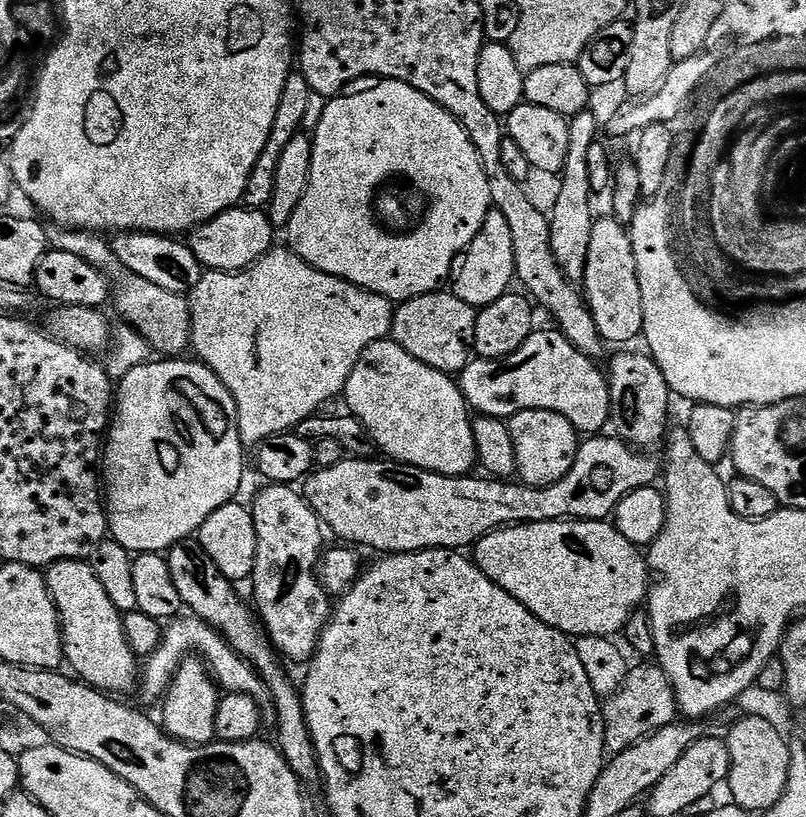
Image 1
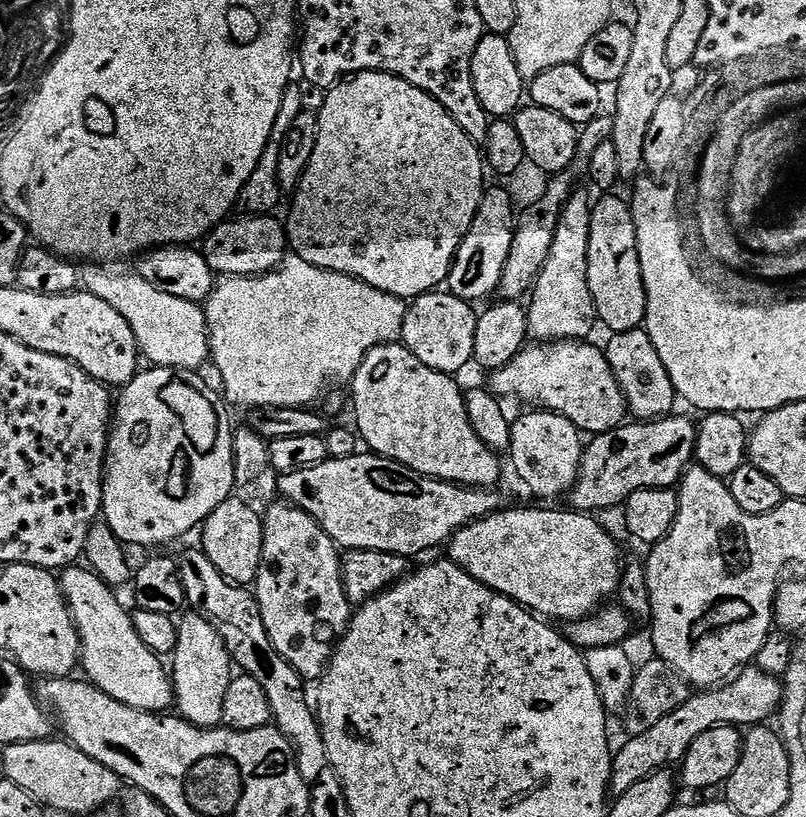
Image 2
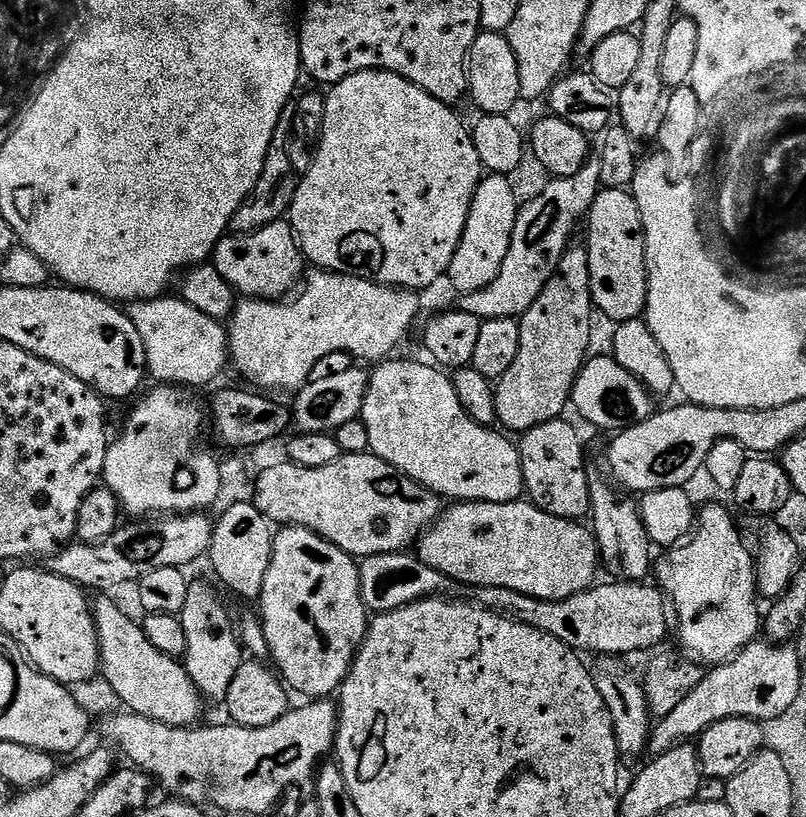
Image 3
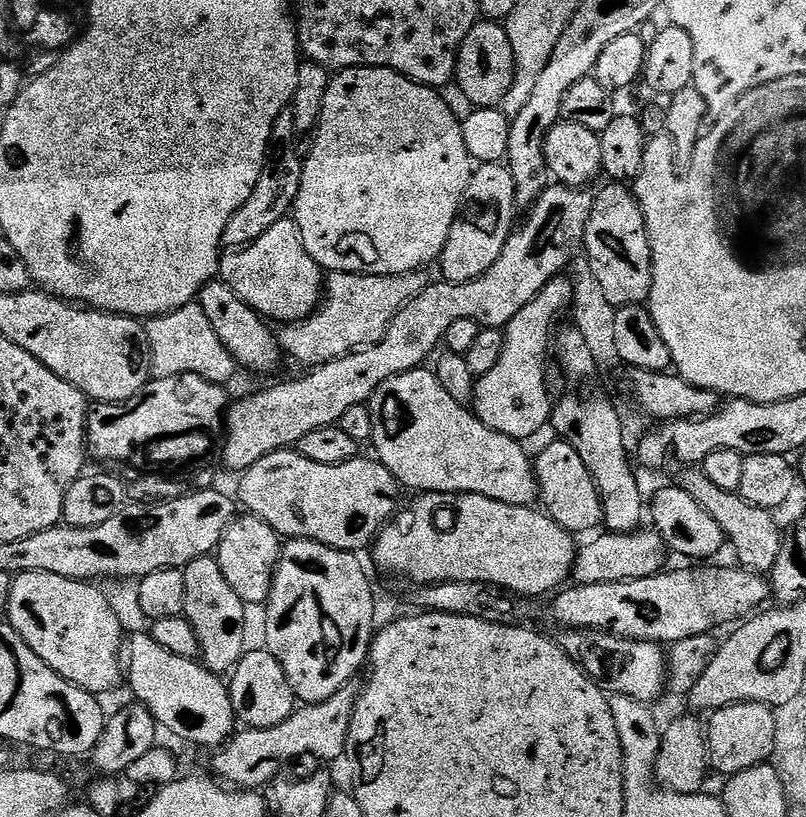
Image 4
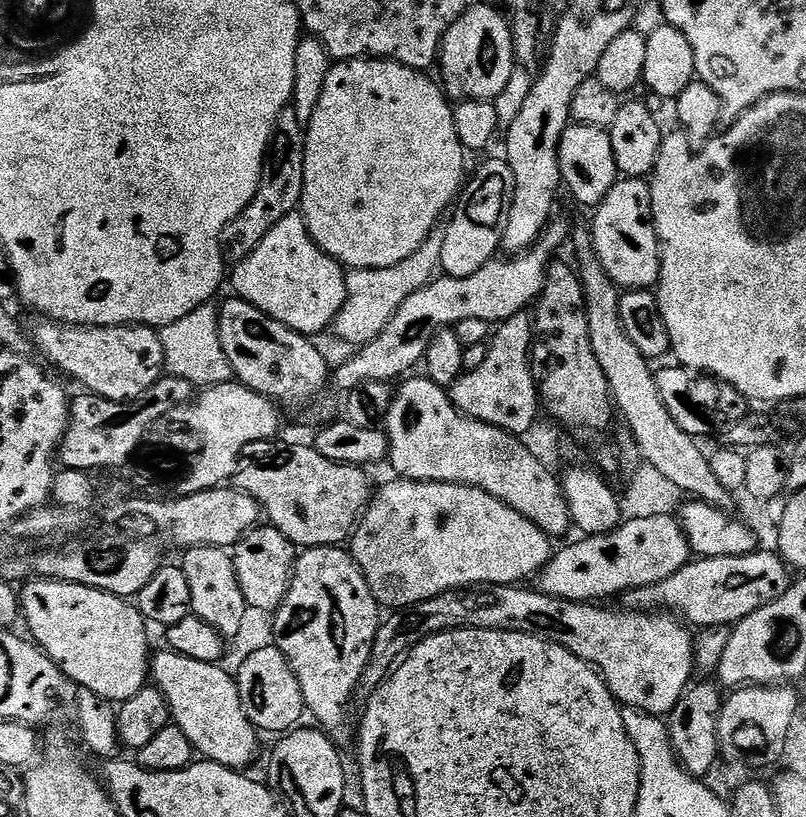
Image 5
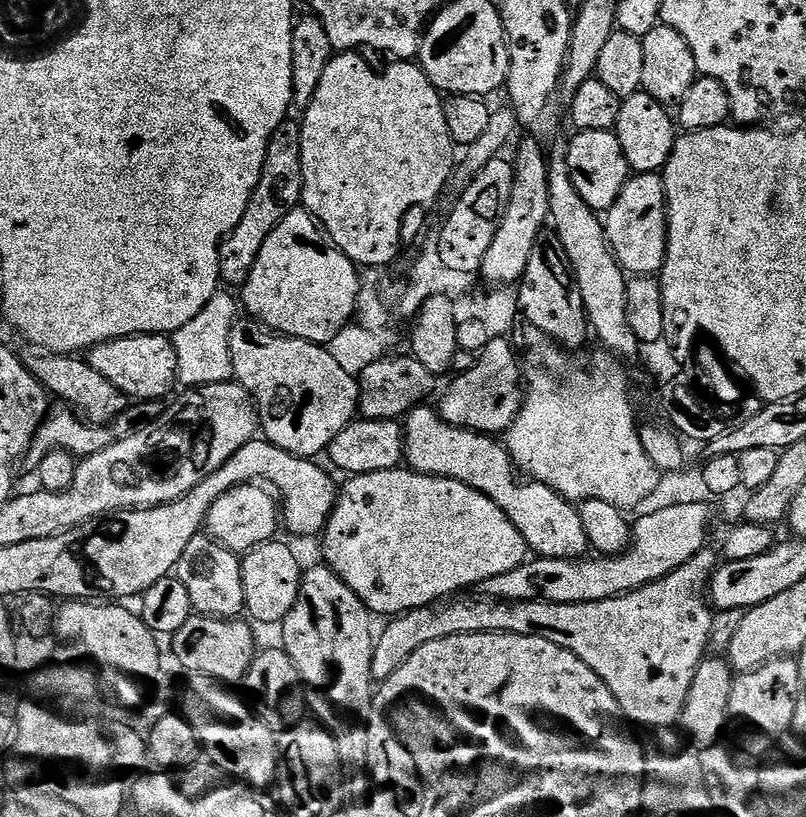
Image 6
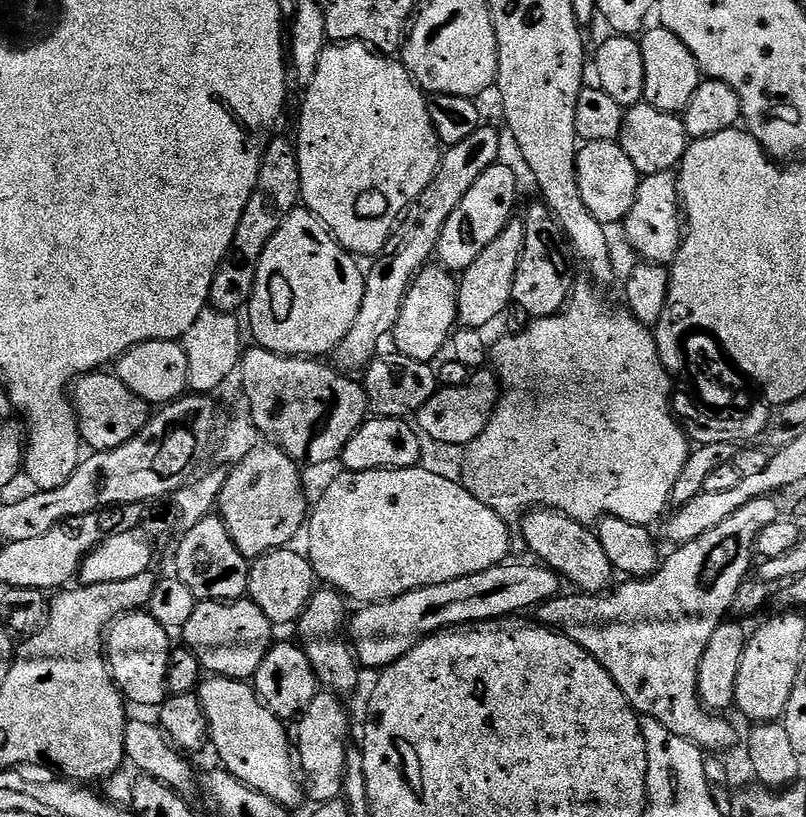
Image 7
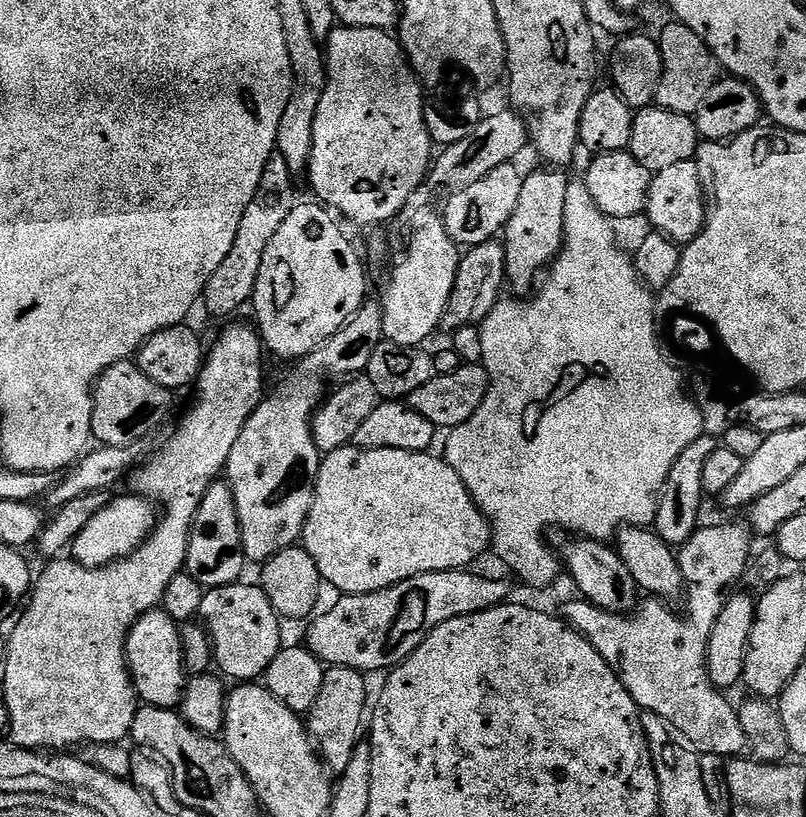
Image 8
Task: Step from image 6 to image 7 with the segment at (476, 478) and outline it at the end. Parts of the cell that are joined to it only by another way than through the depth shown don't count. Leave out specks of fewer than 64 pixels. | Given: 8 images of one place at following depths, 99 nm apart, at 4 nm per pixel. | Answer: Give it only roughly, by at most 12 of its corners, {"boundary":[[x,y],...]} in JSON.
{"boundary":[[555,508],[523,517],[535,559],[584,594],[614,569],[587,524]]}

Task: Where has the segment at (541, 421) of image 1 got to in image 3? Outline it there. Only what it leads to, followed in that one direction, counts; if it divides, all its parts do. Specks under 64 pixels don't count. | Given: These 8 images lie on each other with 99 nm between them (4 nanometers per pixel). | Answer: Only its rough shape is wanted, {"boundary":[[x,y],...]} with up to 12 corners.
{"boundary":[[567,419],[519,437],[527,499],[589,515],[589,461]]}

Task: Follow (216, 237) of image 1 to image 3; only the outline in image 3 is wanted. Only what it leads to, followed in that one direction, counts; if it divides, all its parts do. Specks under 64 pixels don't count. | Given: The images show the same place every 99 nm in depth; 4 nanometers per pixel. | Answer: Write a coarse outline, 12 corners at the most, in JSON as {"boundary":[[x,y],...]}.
{"boundary":[[287,219],[225,234],[210,260],[241,297],[280,300],[306,261]]}

